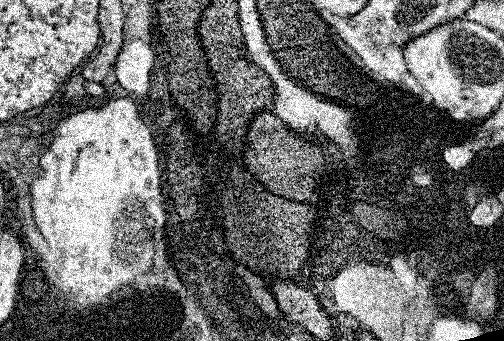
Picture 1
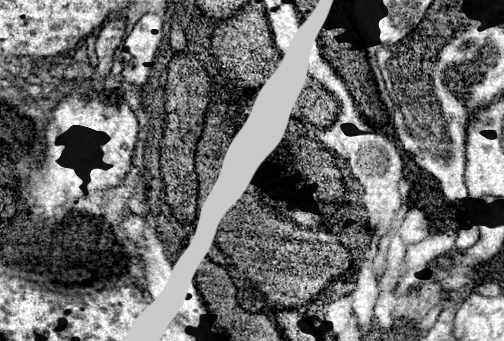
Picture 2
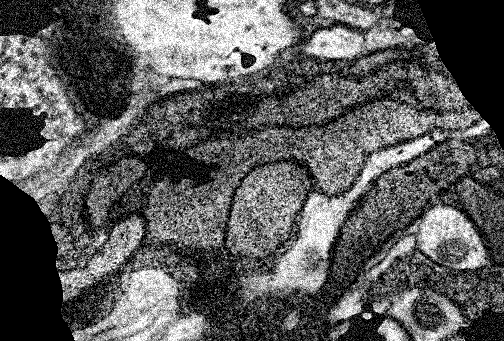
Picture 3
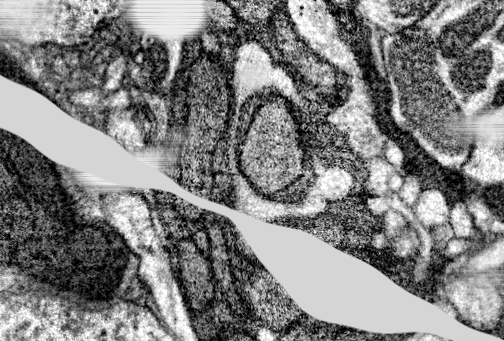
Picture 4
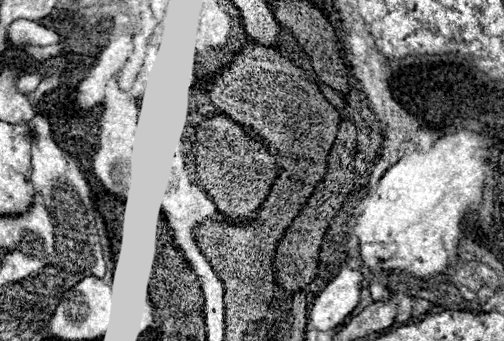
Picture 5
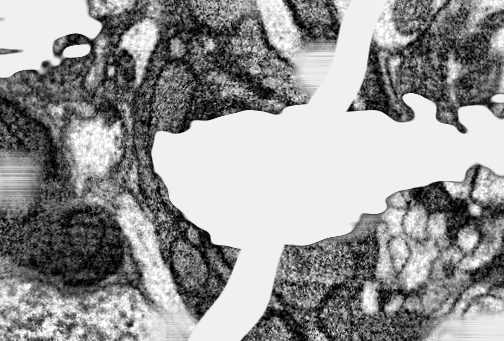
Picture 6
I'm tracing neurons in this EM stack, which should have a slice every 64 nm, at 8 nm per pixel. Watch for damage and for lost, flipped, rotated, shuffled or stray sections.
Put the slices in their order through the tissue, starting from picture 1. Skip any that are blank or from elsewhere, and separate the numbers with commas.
1, 3, 5, 2, 6, 4

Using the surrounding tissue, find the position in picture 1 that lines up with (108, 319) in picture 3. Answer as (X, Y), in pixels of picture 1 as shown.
(382, 331)

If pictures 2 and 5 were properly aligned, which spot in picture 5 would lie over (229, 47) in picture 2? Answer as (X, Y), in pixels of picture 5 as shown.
(257, 286)

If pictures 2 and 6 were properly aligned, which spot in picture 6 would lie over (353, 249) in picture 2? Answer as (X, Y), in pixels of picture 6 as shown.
(355, 248)

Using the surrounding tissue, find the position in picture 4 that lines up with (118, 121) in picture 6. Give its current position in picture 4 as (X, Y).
(150, 110)

